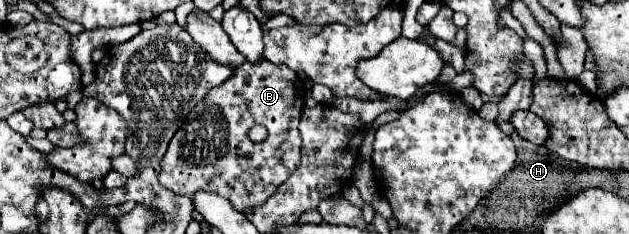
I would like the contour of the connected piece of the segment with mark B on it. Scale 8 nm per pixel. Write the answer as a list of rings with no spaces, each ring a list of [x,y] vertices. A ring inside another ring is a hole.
[[[261,60],[259,64],[245,62],[235,70],[235,74],[209,90],[209,94],[187,114],[179,130],[169,142],[167,154],[163,156],[161,162],[161,174],[159,182],[179,194],[193,198],[195,192],[215,192],[221,194],[235,206],[235,210],[245,212],[249,208],[261,206],[275,194],[275,190],[289,178],[291,172],[297,170],[299,166],[299,150],[301,150],[301,136],[299,136],[299,118],[305,108],[305,90],[297,78],[297,74],[283,64],[273,64],[269,60]],[[255,124],[267,128],[267,138],[263,142],[253,142],[249,140],[249,128]]]

